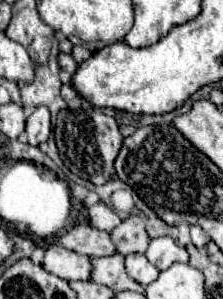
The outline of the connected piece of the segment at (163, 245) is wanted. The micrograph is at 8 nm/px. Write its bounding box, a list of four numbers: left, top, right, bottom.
[144,236,188,270]

